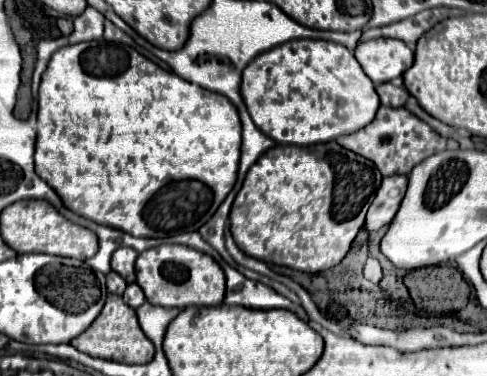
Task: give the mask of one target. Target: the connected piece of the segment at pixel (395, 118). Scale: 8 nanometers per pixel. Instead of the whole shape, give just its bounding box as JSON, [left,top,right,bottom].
[338,106,458,176]

